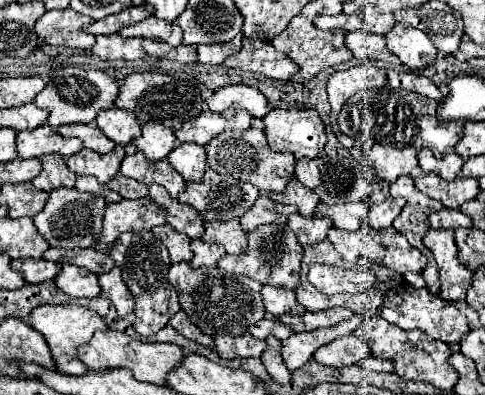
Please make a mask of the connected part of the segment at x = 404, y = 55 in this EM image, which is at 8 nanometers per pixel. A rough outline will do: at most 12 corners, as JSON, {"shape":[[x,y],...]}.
{"shape":[[395,23],[385,37],[409,69],[421,71],[437,57],[431,39]]}

